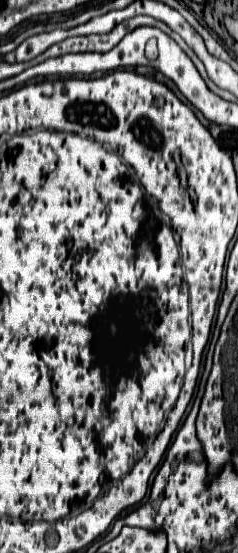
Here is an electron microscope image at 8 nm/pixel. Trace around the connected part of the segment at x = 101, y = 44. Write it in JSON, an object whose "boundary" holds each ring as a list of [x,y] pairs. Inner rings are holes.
{"boundary":[[[136,16],[128,22],[122,22],[118,24],[112,32],[108,34],[90,34],[90,36],[76,36],[76,38],[68,38],[60,44],[54,44],[52,48],[48,48],[46,52],[42,52],[40,56],[36,56],[34,60],[30,60],[30,66],[38,64],[38,62],[44,62],[48,58],[56,58],[56,56],[62,56],[62,54],[68,54],[68,52],[108,52],[112,50],[128,32],[132,32],[134,28],[138,26],[154,26],[154,28],[160,28],[162,32],[166,32],[170,38],[174,38],[178,44],[182,42],[182,38],[172,32],[164,22],[160,20],[154,20],[154,18],[148,18],[148,16]]]}

